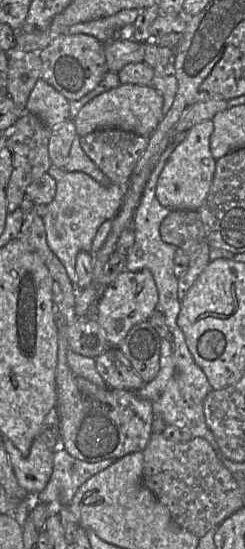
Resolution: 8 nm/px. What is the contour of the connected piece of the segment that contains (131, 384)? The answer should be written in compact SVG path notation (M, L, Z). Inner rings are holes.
M110 347L95 358L100 376L110 388L138 391L145 384L119 347Z

